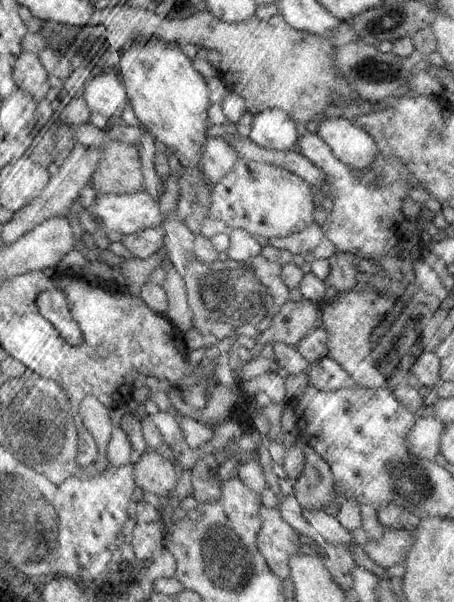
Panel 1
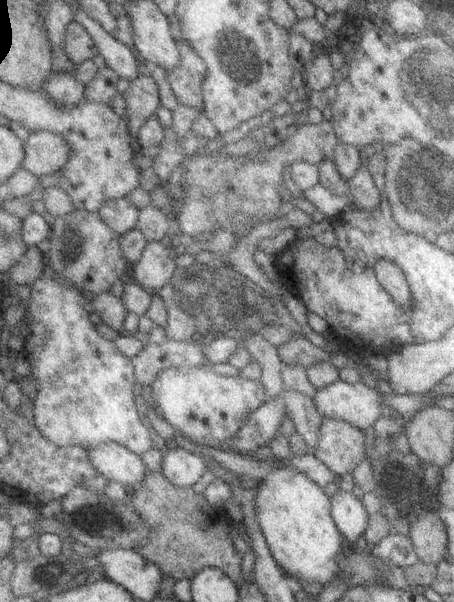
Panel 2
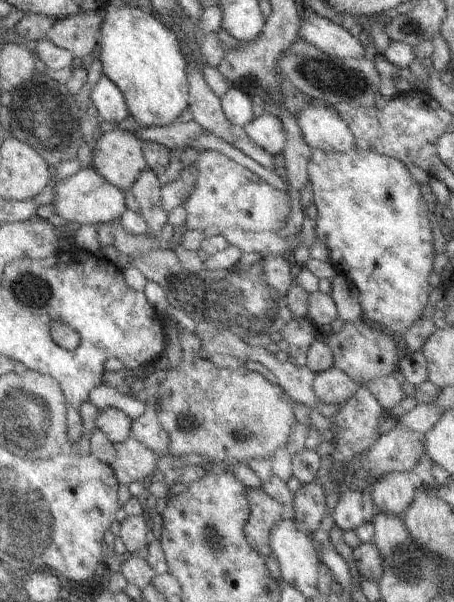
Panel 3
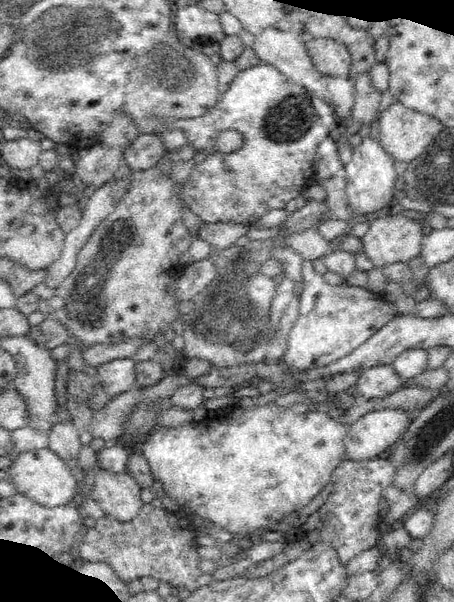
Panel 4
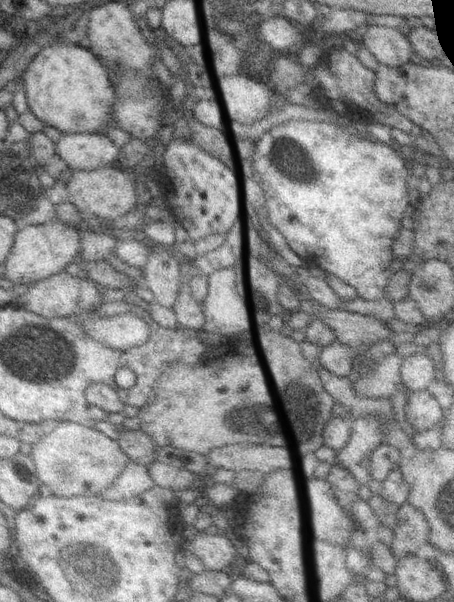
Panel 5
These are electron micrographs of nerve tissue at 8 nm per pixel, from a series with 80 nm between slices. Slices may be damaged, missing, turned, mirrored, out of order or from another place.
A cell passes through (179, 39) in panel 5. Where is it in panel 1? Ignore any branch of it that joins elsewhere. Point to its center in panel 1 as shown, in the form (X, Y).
(230, 1)

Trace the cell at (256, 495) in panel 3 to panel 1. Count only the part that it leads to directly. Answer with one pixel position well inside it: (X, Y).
(276, 543)

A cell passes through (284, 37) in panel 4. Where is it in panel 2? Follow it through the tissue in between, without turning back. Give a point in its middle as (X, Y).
(413, 368)

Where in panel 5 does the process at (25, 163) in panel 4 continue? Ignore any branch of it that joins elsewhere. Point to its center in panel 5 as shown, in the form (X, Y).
(215, 552)

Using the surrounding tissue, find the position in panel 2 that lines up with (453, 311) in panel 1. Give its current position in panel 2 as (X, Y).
(0, 282)

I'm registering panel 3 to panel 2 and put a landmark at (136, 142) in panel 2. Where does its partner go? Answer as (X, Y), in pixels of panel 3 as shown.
(320, 459)

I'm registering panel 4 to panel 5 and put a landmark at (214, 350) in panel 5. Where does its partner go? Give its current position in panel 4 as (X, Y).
(202, 245)

